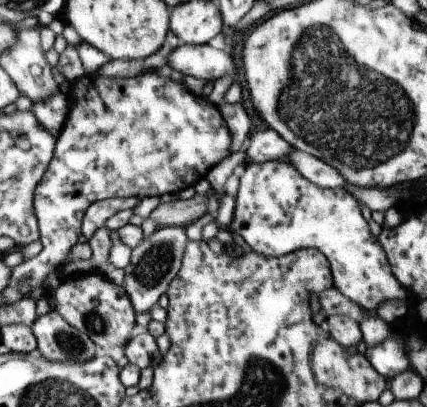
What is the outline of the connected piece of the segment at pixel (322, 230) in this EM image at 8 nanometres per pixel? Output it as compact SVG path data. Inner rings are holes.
M267 161L267 162L248 162L239 171L239 188L237 191L237 196L235 200L235 209L233 212L233 219L228 226L230 231L235 233L239 233L241 237L245 238L245 241L254 249L255 252L259 252L263 254L265 257L274 257L278 258L281 256L287 256L288 253L297 252L301 249L305 248L313 248L317 249L327 259L327 263L329 263L329 271L331 271L332 277L332 286L349 299L353 303L357 304L360 308L365 310L374 311L376 307L386 300L399 301L407 305L409 300L411 300L410 294L407 290L398 283L397 279L393 277L393 273L391 273L391 269L389 267L389 263L387 263L387 259L385 257L385 253L383 253L383 249L381 249L381 245L379 245L376 238L371 235L370 229L368 228L368 223L361 216L361 212L359 212L359 207L357 201L345 191L343 188L337 189L325 189L321 188L318 185L313 185L313 182L310 182L308 178L301 177L300 172L292 166L289 162L285 161Z

